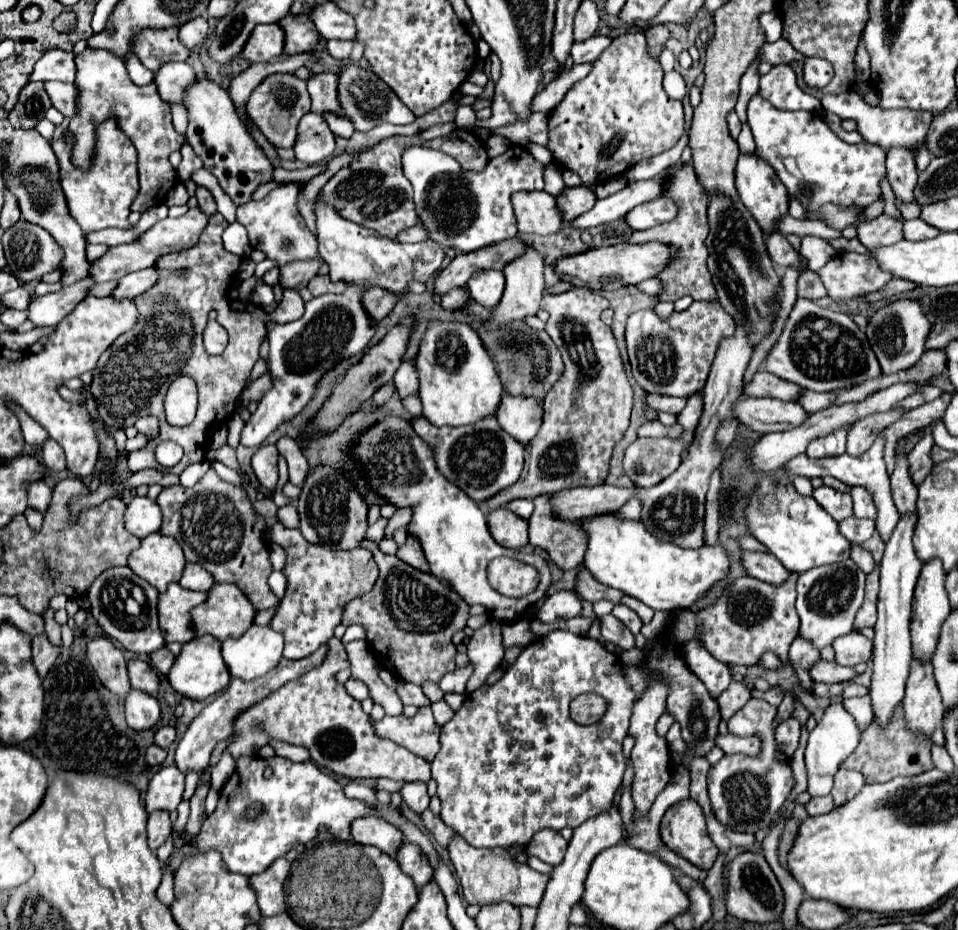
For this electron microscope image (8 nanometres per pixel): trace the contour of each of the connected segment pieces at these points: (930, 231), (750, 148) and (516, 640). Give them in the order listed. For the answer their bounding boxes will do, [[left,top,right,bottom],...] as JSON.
[[903,218,941,242],[737,124,755,154],[503,618,535,648]]

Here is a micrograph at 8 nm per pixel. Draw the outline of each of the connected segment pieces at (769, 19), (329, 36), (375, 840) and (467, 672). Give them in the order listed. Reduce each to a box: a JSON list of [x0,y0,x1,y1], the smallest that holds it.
[[759,12,781,42],[311,2,357,42],[351,816,403,858],[439,664,471,696]]

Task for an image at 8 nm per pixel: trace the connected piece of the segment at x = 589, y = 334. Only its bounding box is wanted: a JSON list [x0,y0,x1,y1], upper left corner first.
[483,288,633,510]

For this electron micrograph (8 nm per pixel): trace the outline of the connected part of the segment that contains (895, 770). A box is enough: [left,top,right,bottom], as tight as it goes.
[841,706,933,784]

